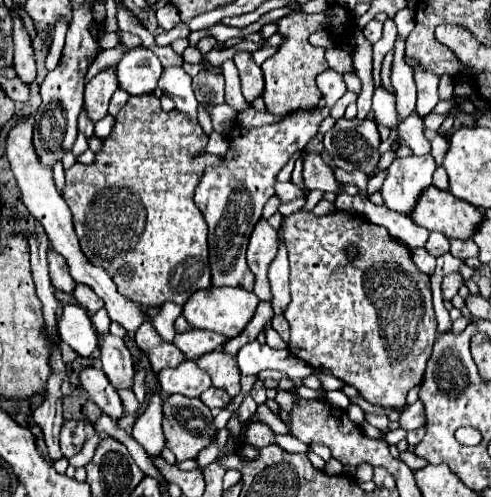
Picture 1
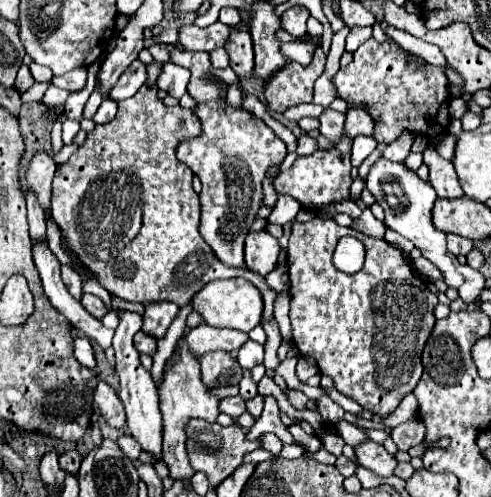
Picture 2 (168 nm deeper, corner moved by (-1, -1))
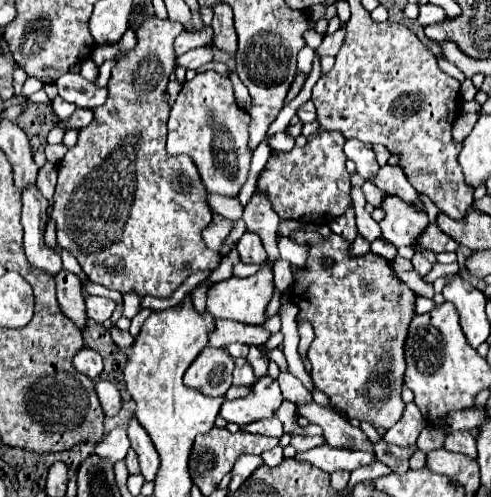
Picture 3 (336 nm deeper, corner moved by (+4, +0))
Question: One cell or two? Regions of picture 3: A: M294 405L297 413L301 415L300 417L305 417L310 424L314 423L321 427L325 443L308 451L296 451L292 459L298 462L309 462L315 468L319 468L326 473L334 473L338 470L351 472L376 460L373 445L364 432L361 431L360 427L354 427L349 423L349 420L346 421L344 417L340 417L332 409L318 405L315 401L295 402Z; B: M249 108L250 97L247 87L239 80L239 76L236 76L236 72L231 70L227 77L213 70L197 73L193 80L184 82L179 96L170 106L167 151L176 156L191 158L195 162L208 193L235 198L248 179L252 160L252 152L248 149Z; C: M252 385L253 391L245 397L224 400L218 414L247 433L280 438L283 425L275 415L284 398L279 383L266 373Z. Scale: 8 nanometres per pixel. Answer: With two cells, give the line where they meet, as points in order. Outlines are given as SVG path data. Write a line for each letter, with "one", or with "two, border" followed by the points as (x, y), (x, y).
A: two, border (325, 443), (335, 447), (365, 449), (373, 453)
B: two, border (226, 77), (230, 81), (235, 100), (247, 110)
C: two, border (274, 417), (262, 421), (249, 422), (240, 426)

